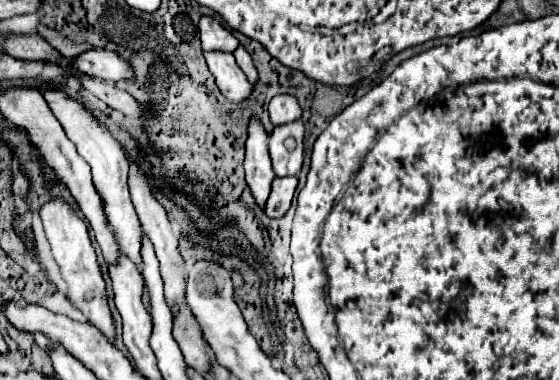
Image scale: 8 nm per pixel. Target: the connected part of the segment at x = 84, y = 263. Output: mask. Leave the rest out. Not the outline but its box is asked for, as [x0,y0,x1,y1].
[40,199,114,343]

